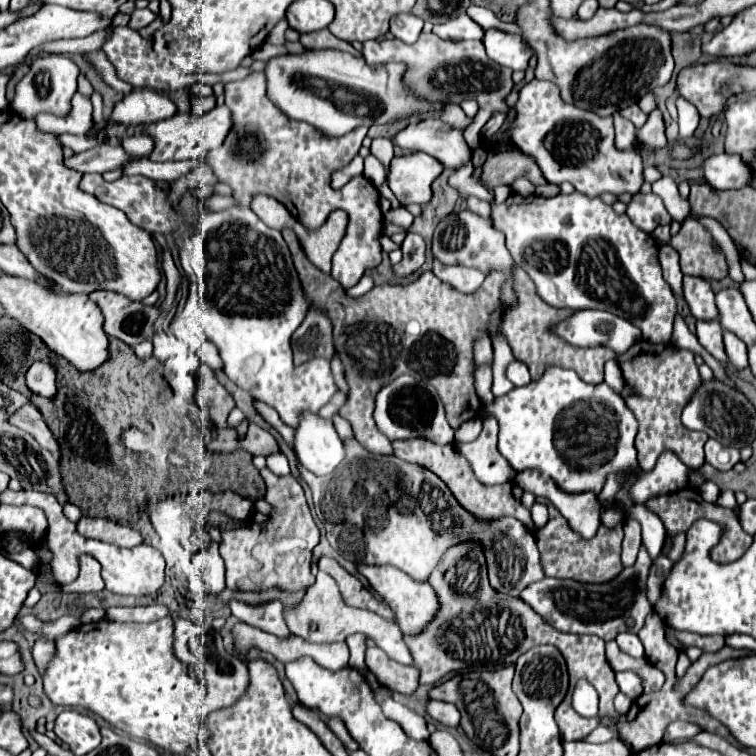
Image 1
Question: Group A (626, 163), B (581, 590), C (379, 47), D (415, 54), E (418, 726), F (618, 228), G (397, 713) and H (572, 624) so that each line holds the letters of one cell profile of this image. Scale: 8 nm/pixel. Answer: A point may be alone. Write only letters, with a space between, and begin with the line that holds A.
A
B H
C D
E G
F

